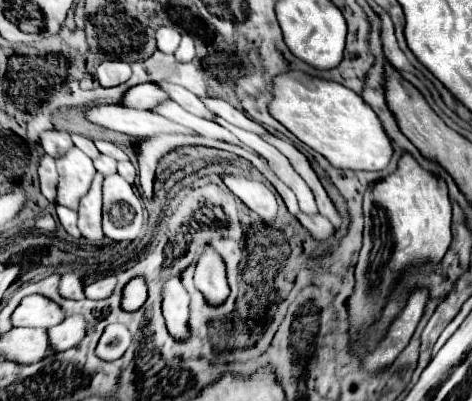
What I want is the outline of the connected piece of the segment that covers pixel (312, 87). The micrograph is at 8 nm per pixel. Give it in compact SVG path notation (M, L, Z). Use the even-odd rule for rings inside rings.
M287 71L275 75L269 113L299 141L321 153L337 169L381 171L389 165L393 155L391 141L375 111L357 93L343 87L341 83L311 77L303 71Z

